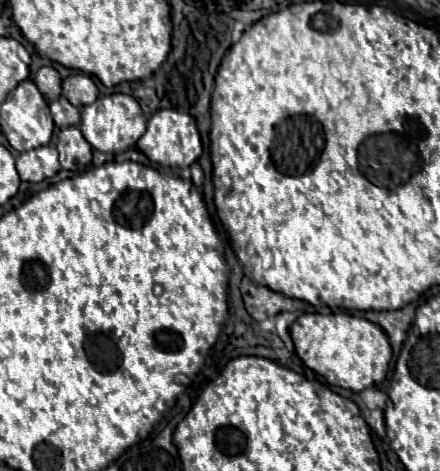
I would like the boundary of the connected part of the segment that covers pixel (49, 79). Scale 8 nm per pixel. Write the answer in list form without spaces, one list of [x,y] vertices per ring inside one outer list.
[[[41,67],[35,75],[35,85],[47,101],[59,99],[61,95],[61,75],[53,67]]]

